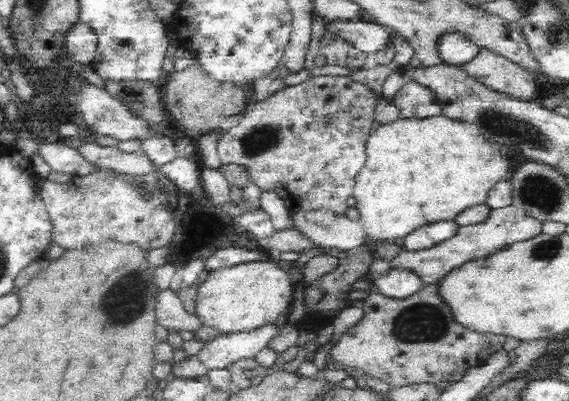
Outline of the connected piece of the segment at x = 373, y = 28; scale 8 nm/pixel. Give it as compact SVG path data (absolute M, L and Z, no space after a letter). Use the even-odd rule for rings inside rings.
M334 21L330 23L330 31L338 33L342 39L354 45L354 49L362 53L380 53L394 49L390 29L374 23L374 21Z

